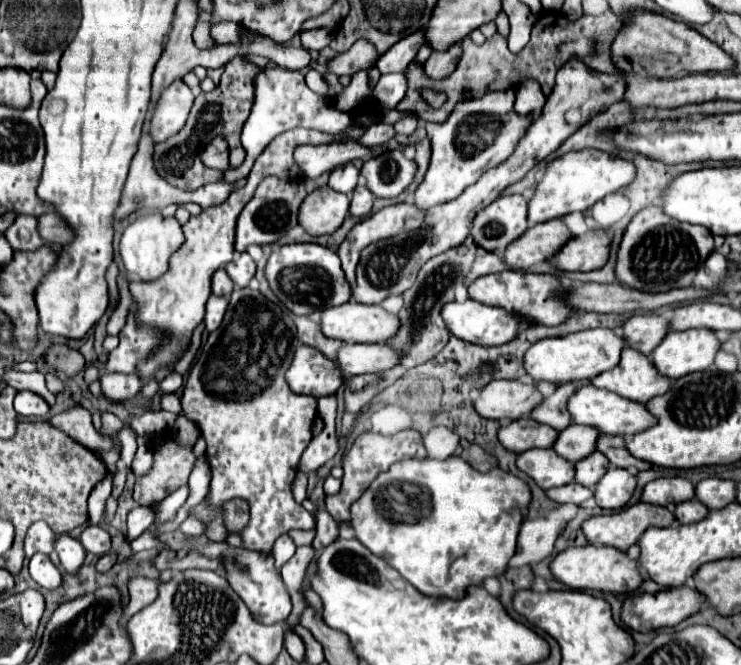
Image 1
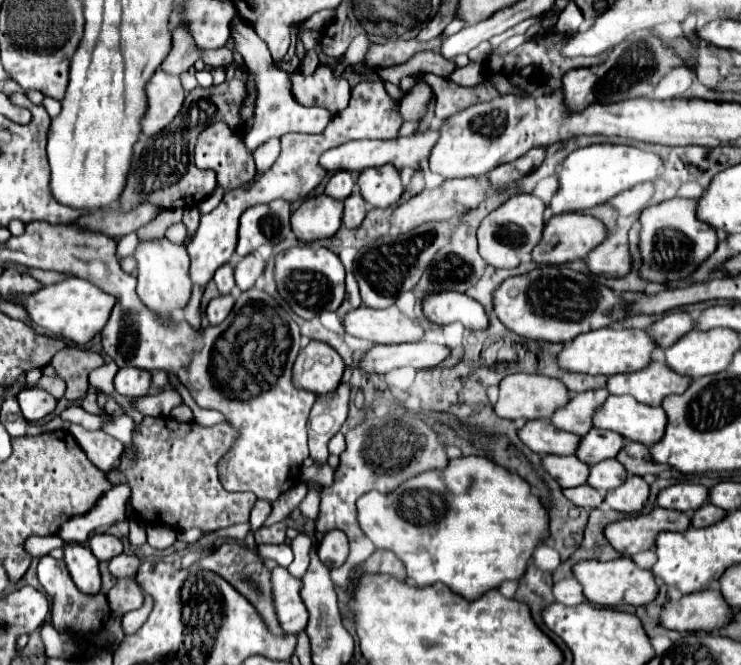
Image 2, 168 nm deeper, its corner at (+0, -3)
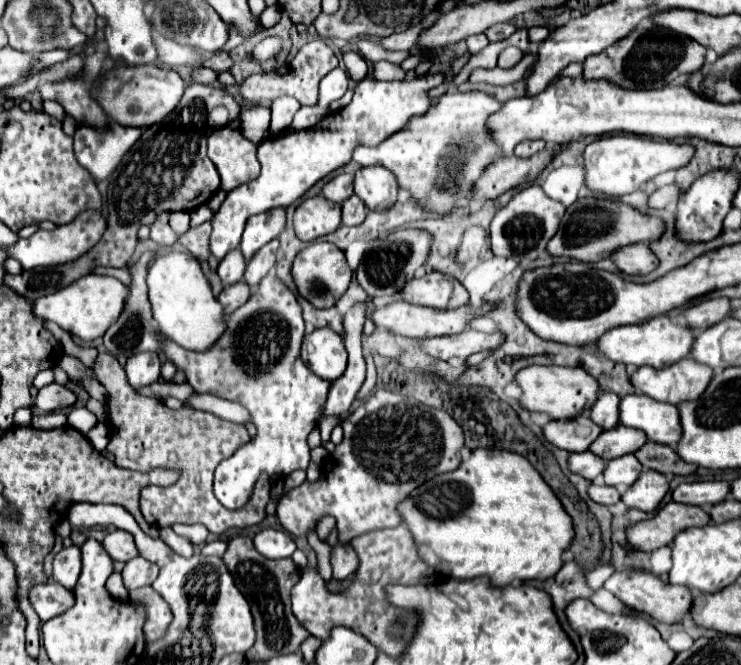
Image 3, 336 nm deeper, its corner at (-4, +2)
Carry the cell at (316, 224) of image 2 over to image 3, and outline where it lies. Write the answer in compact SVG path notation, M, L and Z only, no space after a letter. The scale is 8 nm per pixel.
M314 196L304 200L294 212L294 230L302 242L312 242L340 226L340 204Z

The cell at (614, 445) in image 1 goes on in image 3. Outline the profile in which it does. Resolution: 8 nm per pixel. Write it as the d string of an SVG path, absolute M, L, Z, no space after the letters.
M646 442L638 452L636 458L640 460L640 464L648 470L656 470L662 474L686 474L690 470L686 462L682 462L682 458L674 452L674 448L664 446L664 444L656 444L656 442Z

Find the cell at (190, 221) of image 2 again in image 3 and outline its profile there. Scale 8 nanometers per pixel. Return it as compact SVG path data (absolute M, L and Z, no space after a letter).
M210 222L200 224L194 230L188 230L178 242L182 244L182 248L186 248L188 252L192 252L200 262L208 260L210 252L208 252L208 240L210 240Z

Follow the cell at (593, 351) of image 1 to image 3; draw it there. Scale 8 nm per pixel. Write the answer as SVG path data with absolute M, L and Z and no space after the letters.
M656 316L648 322L634 324L634 326L618 326L608 330L600 340L598 348L614 362L622 362L626 366L652 366L652 368L664 368L668 364L674 364L682 358L686 358L692 350L694 332L688 326L682 326L674 322L668 316Z

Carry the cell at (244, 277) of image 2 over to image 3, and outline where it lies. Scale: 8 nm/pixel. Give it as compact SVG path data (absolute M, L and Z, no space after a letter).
M272 240L268 242L264 248L260 248L260 252L256 252L256 256L248 262L246 266L246 274L244 280L250 288L256 288L260 284L260 280L268 274L268 270L276 264L276 252L278 252L280 242Z

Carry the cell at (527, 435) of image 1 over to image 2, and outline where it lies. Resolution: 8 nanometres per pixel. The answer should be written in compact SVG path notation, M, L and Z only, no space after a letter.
M526 421L526 425L522 429L518 429L518 437L528 449L532 449L534 453L540 453L540 455L574 455L578 441L580 441L578 435L560 431L550 421L546 421L546 423L544 421Z

